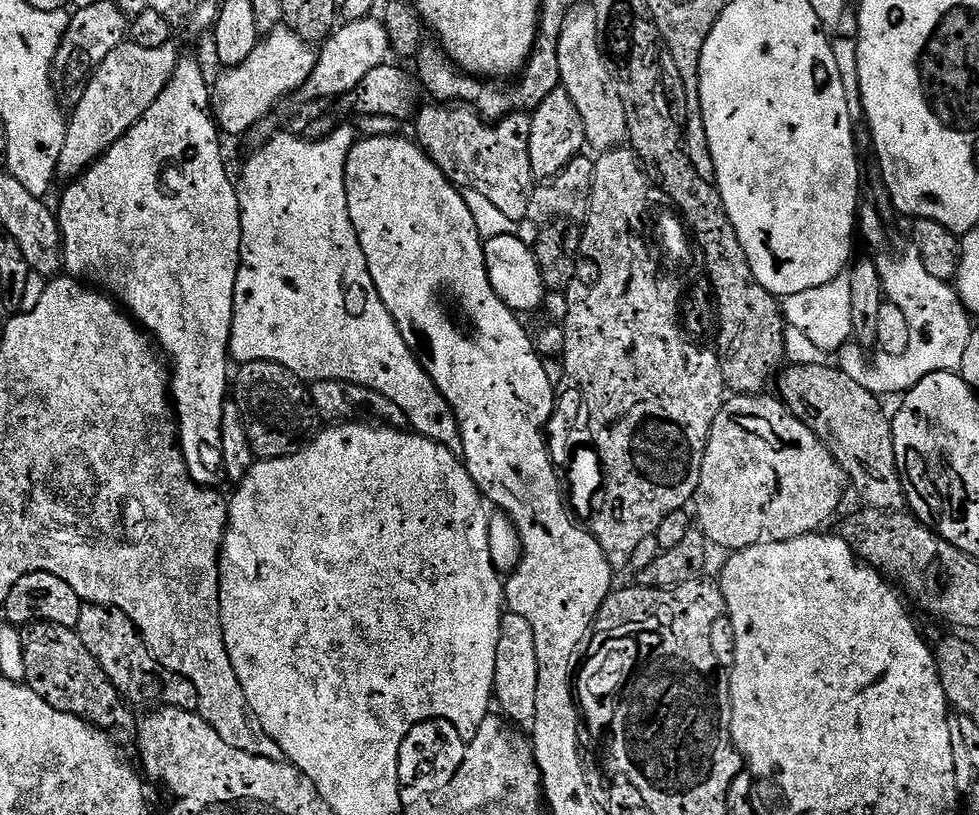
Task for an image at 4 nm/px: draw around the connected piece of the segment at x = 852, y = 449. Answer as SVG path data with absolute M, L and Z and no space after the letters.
M829 363L789 365L779 373L777 386L784 404L830 449L863 505L884 512L898 512L905 507L902 478L894 458L891 417L876 394Z

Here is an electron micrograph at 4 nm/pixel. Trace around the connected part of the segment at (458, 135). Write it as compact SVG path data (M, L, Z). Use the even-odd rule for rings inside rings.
M435 102L429 105L429 108L421 107L414 117L414 125L416 124L414 139L420 149L432 159L434 166L438 166L438 170L442 170L442 174L446 174L446 178L457 188L478 191L496 209L502 210L507 218L512 218L517 222L527 220L530 194L534 187L534 177L530 170L530 150L528 149L531 115L527 112L516 112L505 120L489 122L481 120L480 115L467 106Z

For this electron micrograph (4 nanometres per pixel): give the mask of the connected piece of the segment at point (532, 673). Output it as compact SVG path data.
M505 611L500 617L498 658L494 666L494 700L499 711L513 725L528 726L536 719L538 706L538 650L534 646L534 630L519 614Z

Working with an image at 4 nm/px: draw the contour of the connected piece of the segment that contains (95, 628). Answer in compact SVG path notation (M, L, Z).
M81 603L75 630L82 638L82 646L86 646L90 654L94 654L106 678L110 678L110 682L129 705L152 704L148 706L197 711L198 690L194 690L194 682L163 668L144 645L144 639L140 637L140 631L136 629L134 622L130 622L130 618L122 614L122 610L101 604Z

